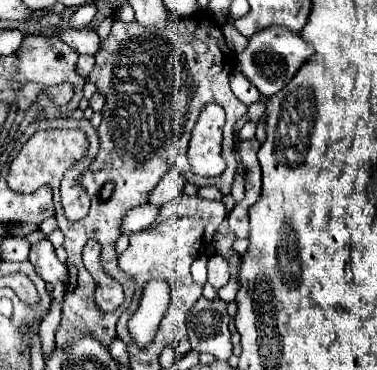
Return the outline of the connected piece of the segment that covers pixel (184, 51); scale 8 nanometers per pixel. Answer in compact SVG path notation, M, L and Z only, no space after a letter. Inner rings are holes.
M122 20L114 22L108 38L102 42L100 52L96 54L96 66L92 70L92 74L88 76L88 80L92 80L98 88L100 94L104 94L106 106L102 112L102 124L98 126L98 134L100 134L100 154L96 156L96 162L92 162L92 166L88 168L88 172L84 174L84 178L80 178L80 184L88 190L90 194L90 212L84 220L78 222L68 222L64 218L64 212L60 208L60 196L54 196L54 208L56 208L56 220L58 220L58 228L64 232L66 240L64 240L64 248L68 252L68 270L70 270L70 286L68 286L68 294L64 298L64 306L62 306L62 320L60 320L60 328L56 332L55 346L65 349L74 340L80 336L94 336L106 350L110 350L112 340L116 338L116 322L120 318L120 314L130 306L132 300L132 280L124 278L124 274L120 274L120 270L116 270L116 240L122 234L122 218L128 210L146 204L148 196L152 194L154 186L160 182L160 178L164 176L164 172L170 166L178 166L186 180L196 184L196 186L216 186L220 188L222 194L230 194L232 188L232 180L238 168L238 162L234 158L234 134L232 134L232 126L236 124L236 120L240 116L246 114L248 106L244 102L240 102L232 90L230 90L230 82L228 82L228 72L234 68L234 56L230 56L230 50L224 42L224 36L220 32L218 26L192 26L196 20L174 20L172 26L168 26L168 30L160 30L160 34L156 34L156 30L144 30L138 22L132 24L124 24ZM208 102L220 102L222 108L226 110L228 122L226 122L226 162L228 168L218 176L218 178L204 178L204 176L196 176L192 172L192 166L188 162L188 140L190 140L190 132L196 124L196 118L202 110L204 104ZM86 240L98 240L102 250L100 250L100 262L104 272L114 278L122 288L124 288L124 302L118 310L114 312L100 312L94 304L94 280L92 276L86 272L84 264L82 264L82 246L86 244Z

